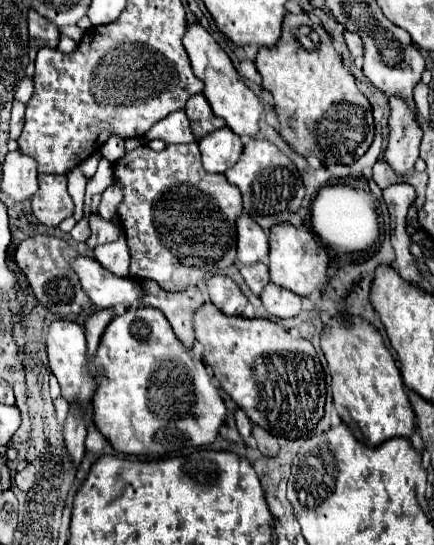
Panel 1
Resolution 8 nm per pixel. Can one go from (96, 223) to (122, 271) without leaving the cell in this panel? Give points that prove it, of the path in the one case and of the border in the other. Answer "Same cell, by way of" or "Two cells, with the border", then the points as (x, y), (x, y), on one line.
Two cells, with the border (95, 246), (98, 244), (107, 244), (116, 241), (120, 237), (120, 228)

